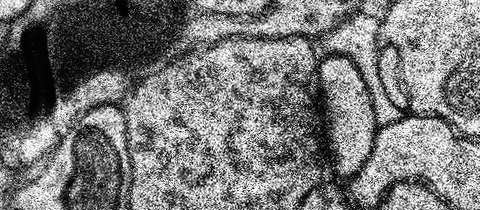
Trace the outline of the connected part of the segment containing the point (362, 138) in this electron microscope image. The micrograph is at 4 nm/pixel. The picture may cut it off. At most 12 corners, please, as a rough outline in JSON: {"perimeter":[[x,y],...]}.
{"perimeter":[[345,56],[316,65],[326,152],[351,178],[378,127],[366,78]]}

